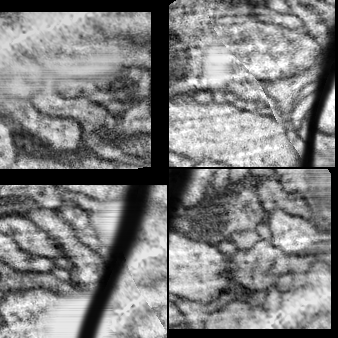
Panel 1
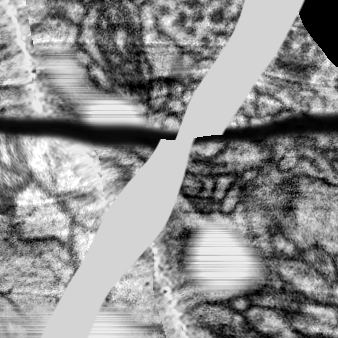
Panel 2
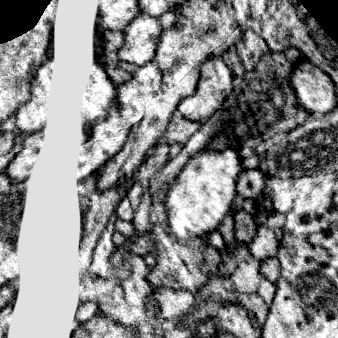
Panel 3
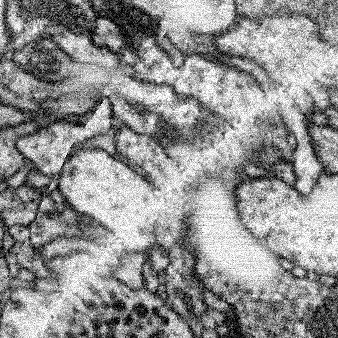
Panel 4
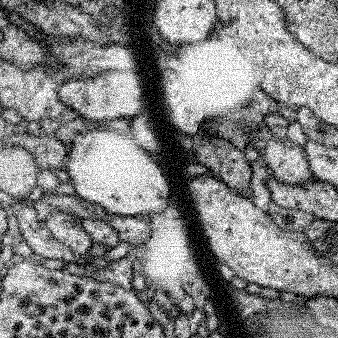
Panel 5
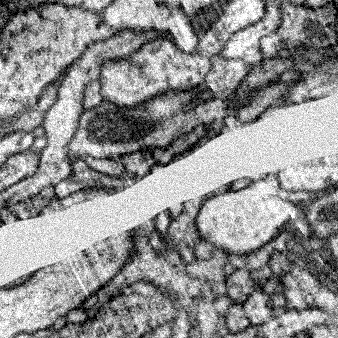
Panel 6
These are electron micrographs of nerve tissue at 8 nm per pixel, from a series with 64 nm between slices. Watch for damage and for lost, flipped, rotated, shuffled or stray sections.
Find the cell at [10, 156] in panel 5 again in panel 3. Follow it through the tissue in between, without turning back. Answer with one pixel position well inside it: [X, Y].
[313, 86]

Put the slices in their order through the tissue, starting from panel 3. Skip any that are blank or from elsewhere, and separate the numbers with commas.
3, 2, 6, 1, 4, 5

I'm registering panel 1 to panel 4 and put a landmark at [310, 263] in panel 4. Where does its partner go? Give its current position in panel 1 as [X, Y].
[223, 110]

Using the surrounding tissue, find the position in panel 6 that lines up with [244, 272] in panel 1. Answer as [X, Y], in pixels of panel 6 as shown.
[331, 211]

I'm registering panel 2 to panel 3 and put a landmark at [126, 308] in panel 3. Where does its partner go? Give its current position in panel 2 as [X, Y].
[292, 203]

